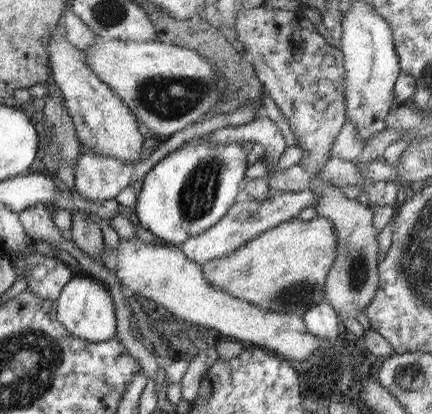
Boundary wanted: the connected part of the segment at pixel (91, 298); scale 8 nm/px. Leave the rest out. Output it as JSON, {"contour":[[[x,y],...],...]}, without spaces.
{"contour":[[[74,276],[64,286],[55,301],[57,319],[72,336],[89,341],[105,341],[116,335],[116,317],[114,302],[107,286],[93,276]]]}

